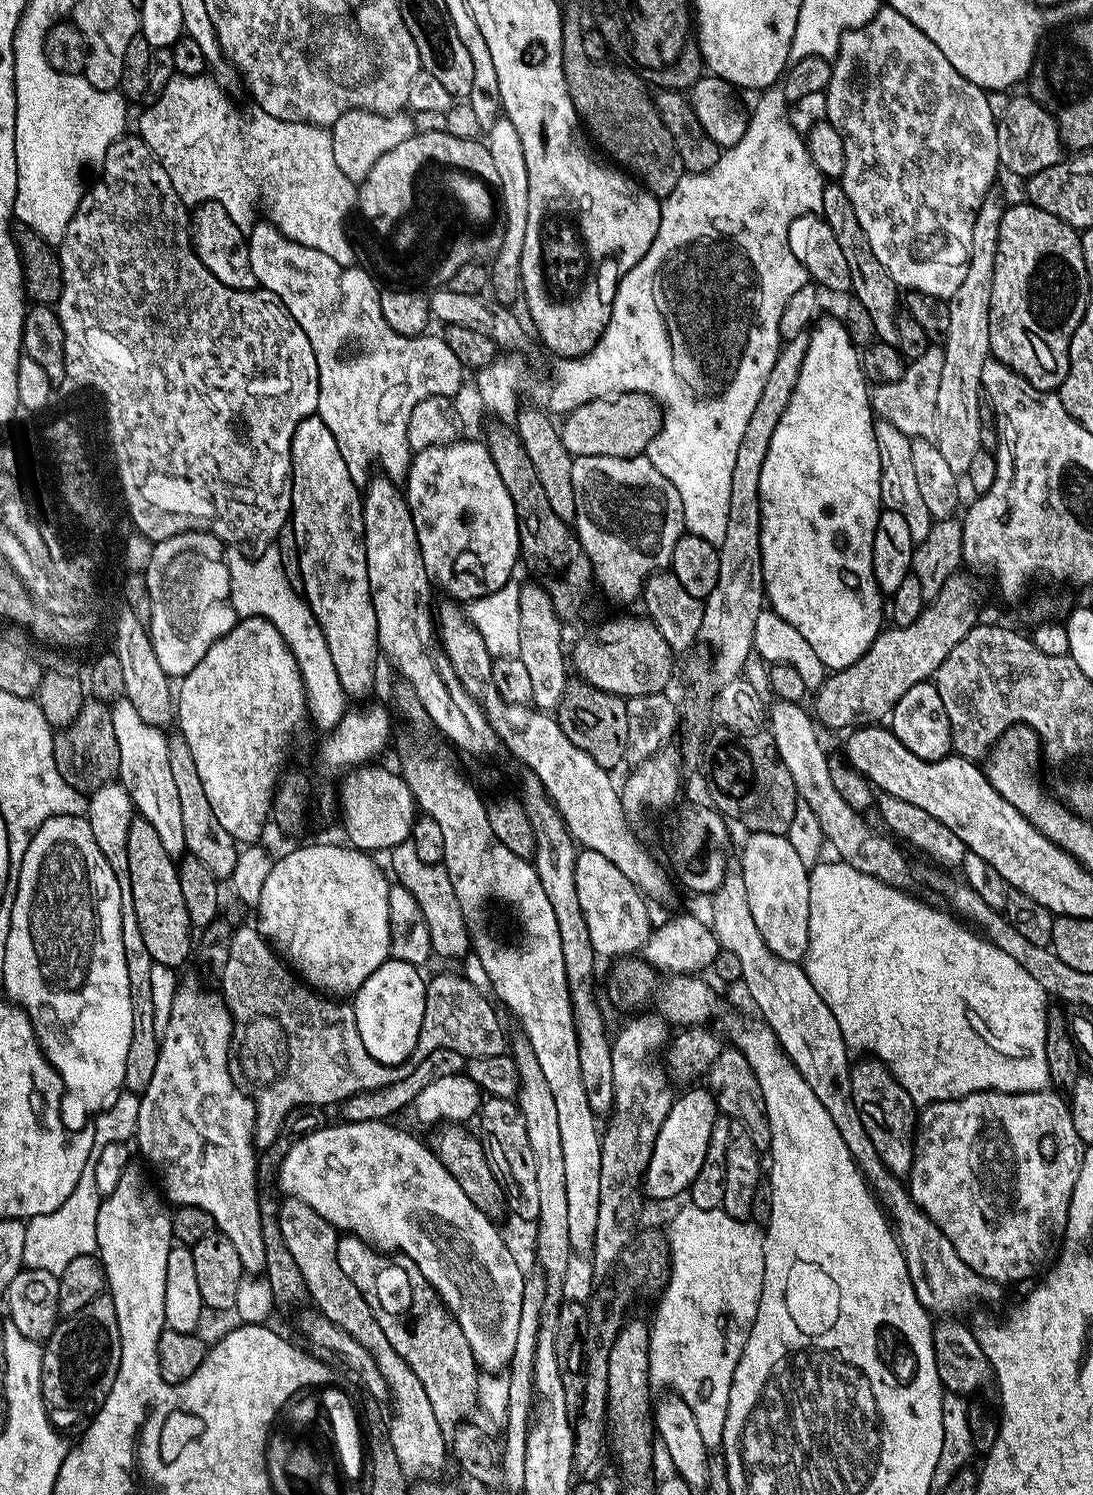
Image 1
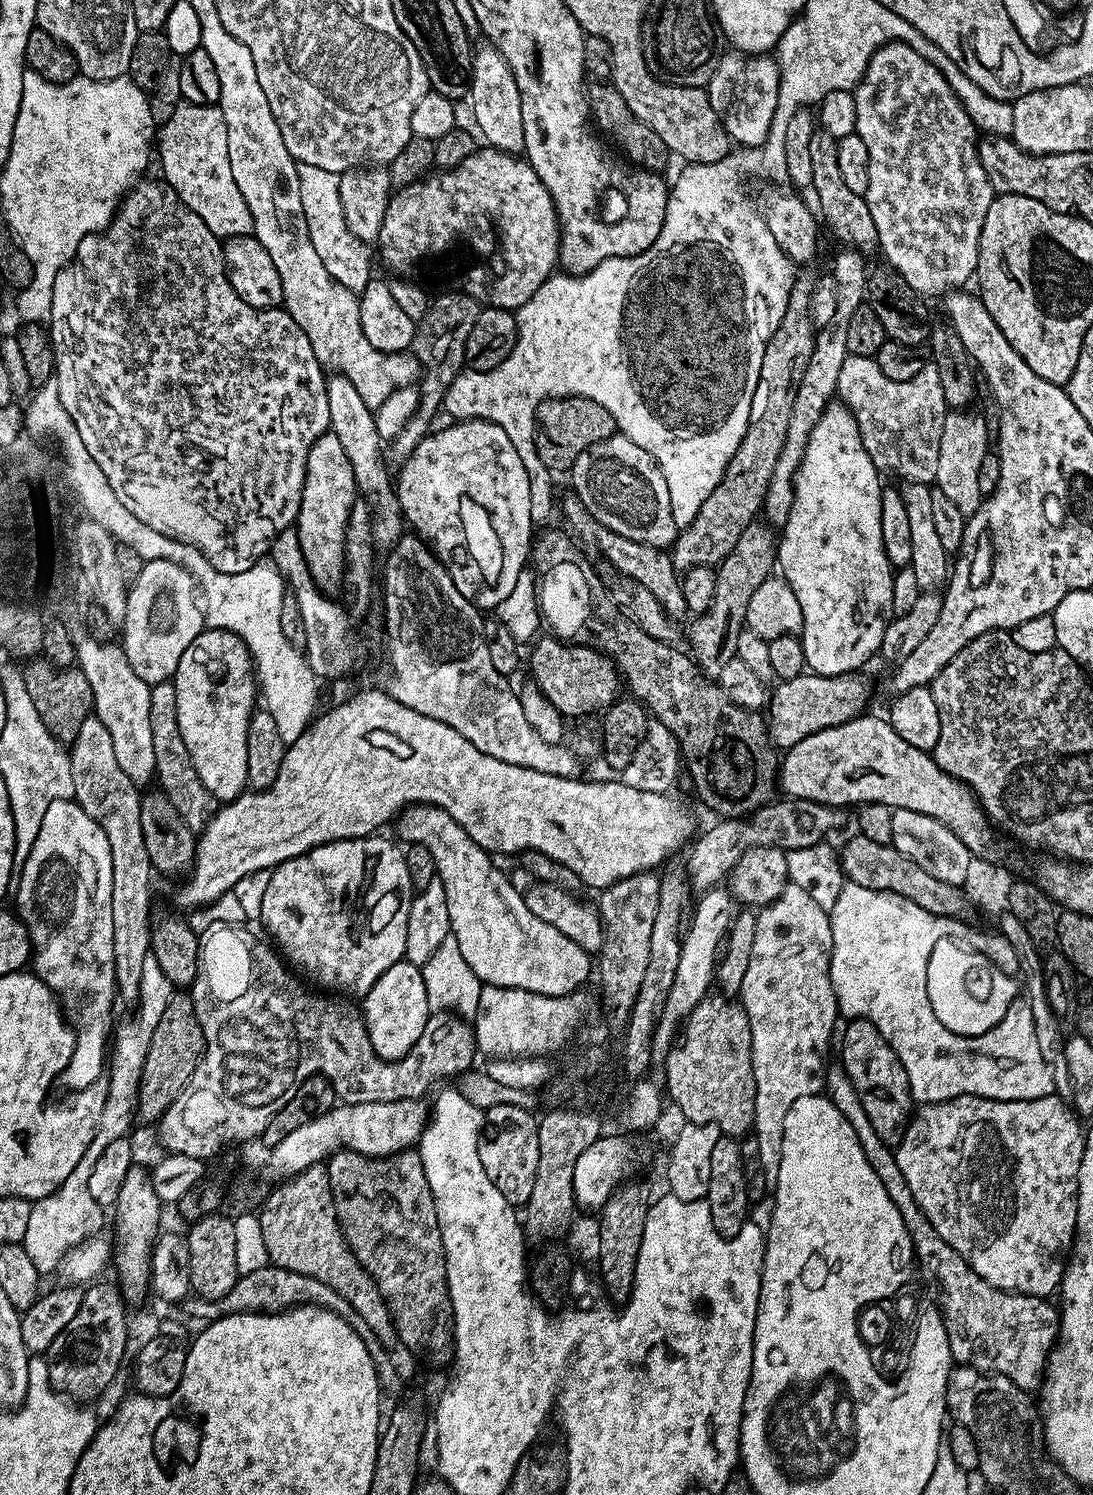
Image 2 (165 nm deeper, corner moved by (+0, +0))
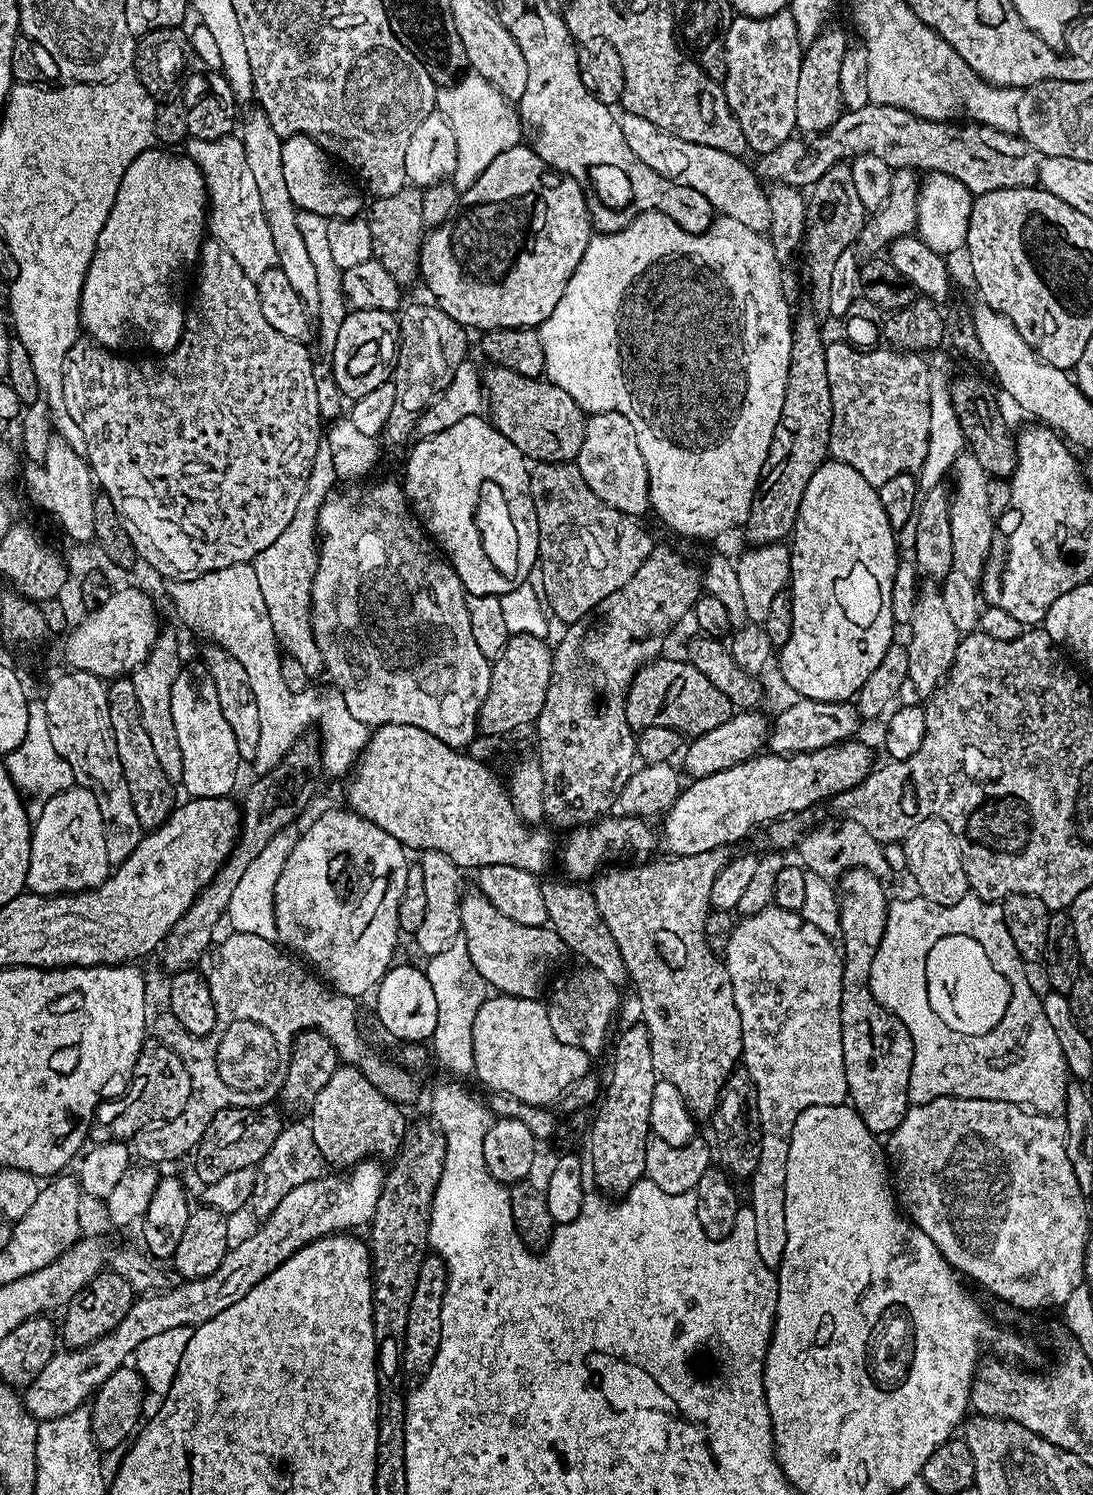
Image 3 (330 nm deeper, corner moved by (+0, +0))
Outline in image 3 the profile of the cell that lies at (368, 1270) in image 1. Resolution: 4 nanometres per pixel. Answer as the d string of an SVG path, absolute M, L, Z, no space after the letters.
M339 1066L330 1078L330 1082L323 1087L322 1092L315 1099L310 1113L310 1123L314 1142L318 1142L318 1150L326 1162L332 1160L336 1164L355 1165L357 1162L367 1160L379 1154L381 1157L395 1157L408 1133L409 1117L404 1117L405 1109L396 1104L386 1094L382 1094L374 1084L367 1080L358 1067Z

